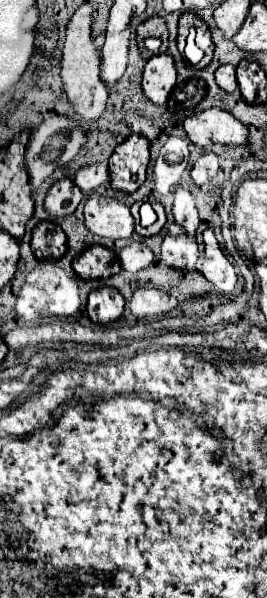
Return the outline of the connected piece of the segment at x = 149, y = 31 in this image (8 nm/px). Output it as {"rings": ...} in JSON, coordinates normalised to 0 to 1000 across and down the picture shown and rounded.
{"rings":[[[562,28],[547,32],[524,45],[517,45],[517,59],[532,59],[532,72],[547,62],[599,62],[622,75],[629,69],[629,48],[622,48],[622,38],[607,35],[607,28]]]}

